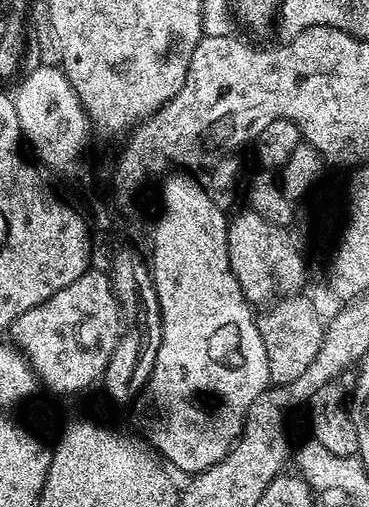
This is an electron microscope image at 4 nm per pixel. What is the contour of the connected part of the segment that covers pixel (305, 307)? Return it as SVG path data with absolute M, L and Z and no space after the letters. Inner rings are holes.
M304 293L283 296L261 311L264 312L259 312L256 327L262 333L262 345L266 345L272 383L294 383L310 369L310 365L318 357L318 351L322 349L322 337L326 330L325 320L320 320L315 305L304 296Z

